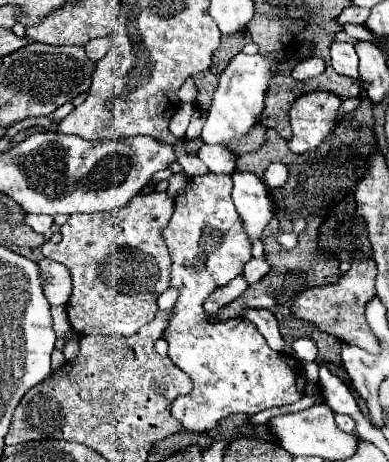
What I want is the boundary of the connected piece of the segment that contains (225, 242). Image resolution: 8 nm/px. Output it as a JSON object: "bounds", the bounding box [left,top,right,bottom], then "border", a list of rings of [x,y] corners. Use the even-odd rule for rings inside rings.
{"bounds":[162,175,306,433],"border":[[[202,175],[202,177],[190,177],[184,193],[180,193],[174,201],[174,213],[168,221],[168,227],[162,231],[162,239],[168,247],[168,253],[172,257],[172,271],[170,271],[170,287],[178,289],[178,301],[172,309],[172,315],[168,319],[168,327],[164,331],[164,339],[168,343],[168,357],[190,375],[194,387],[190,393],[176,397],[172,403],[172,415],[182,423],[186,431],[194,433],[206,433],[218,423],[234,413],[246,413],[254,415],[270,407],[282,407],[288,403],[296,403],[304,395],[306,375],[302,375],[302,365],[298,373],[298,365],[290,363],[288,357],[280,355],[278,351],[270,349],[266,345],[266,339],[258,333],[256,325],[246,319],[228,319],[228,321],[216,321],[210,323],[206,317],[206,311],[202,307],[202,301],[206,301],[212,291],[226,283],[230,283],[234,277],[242,273],[244,263],[250,259],[252,243],[244,231],[244,223],[240,215],[236,213],[236,207],[232,203],[232,181],[230,175]]]}

